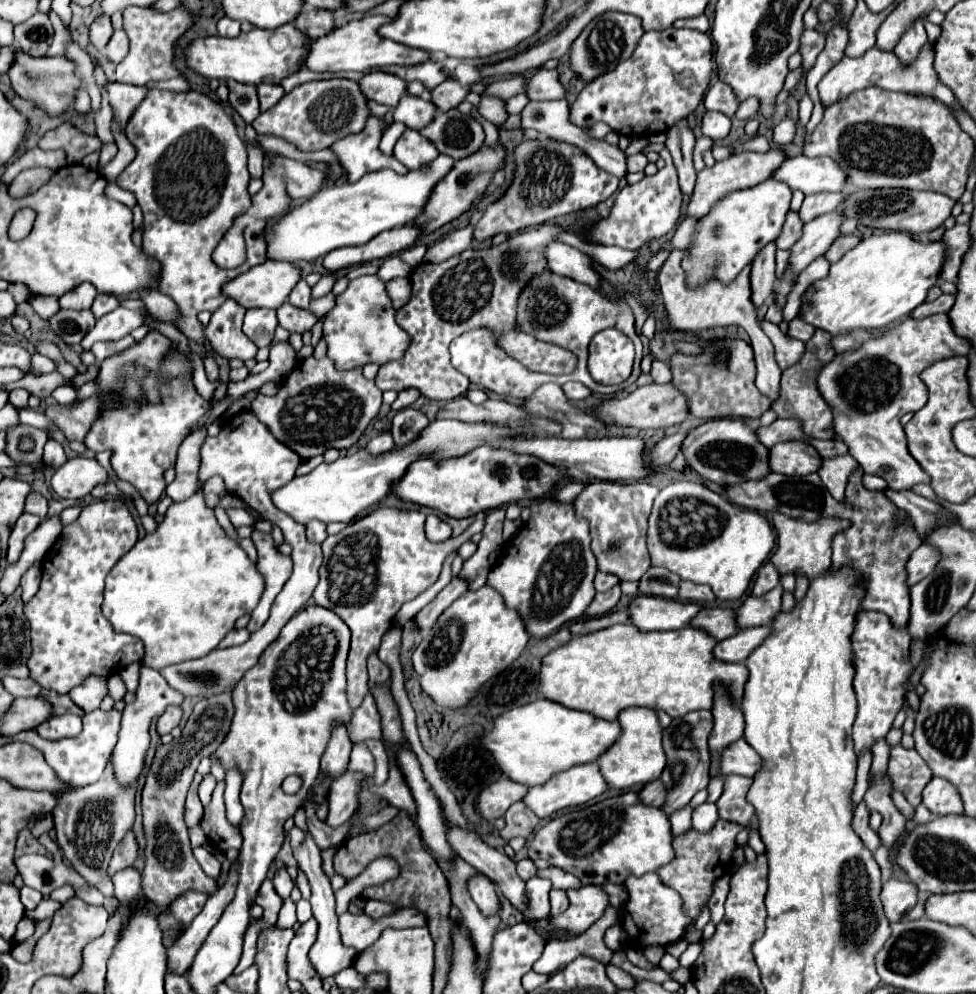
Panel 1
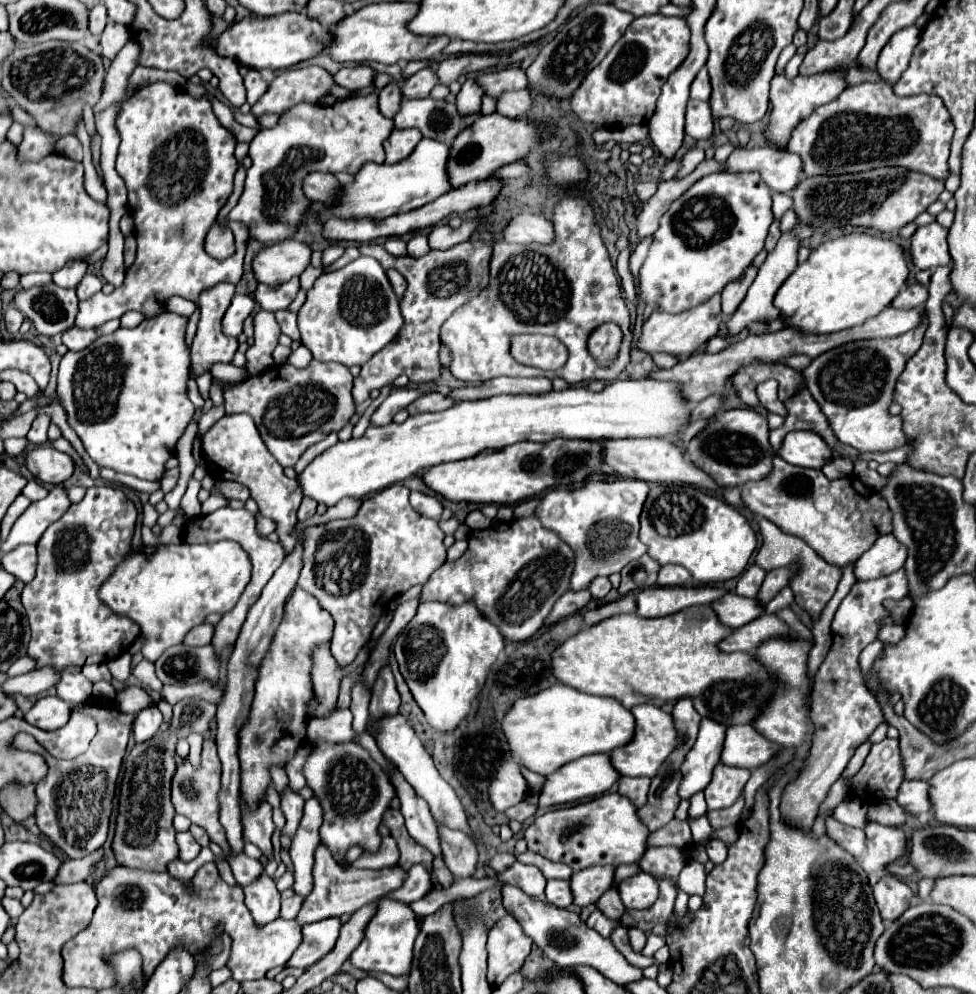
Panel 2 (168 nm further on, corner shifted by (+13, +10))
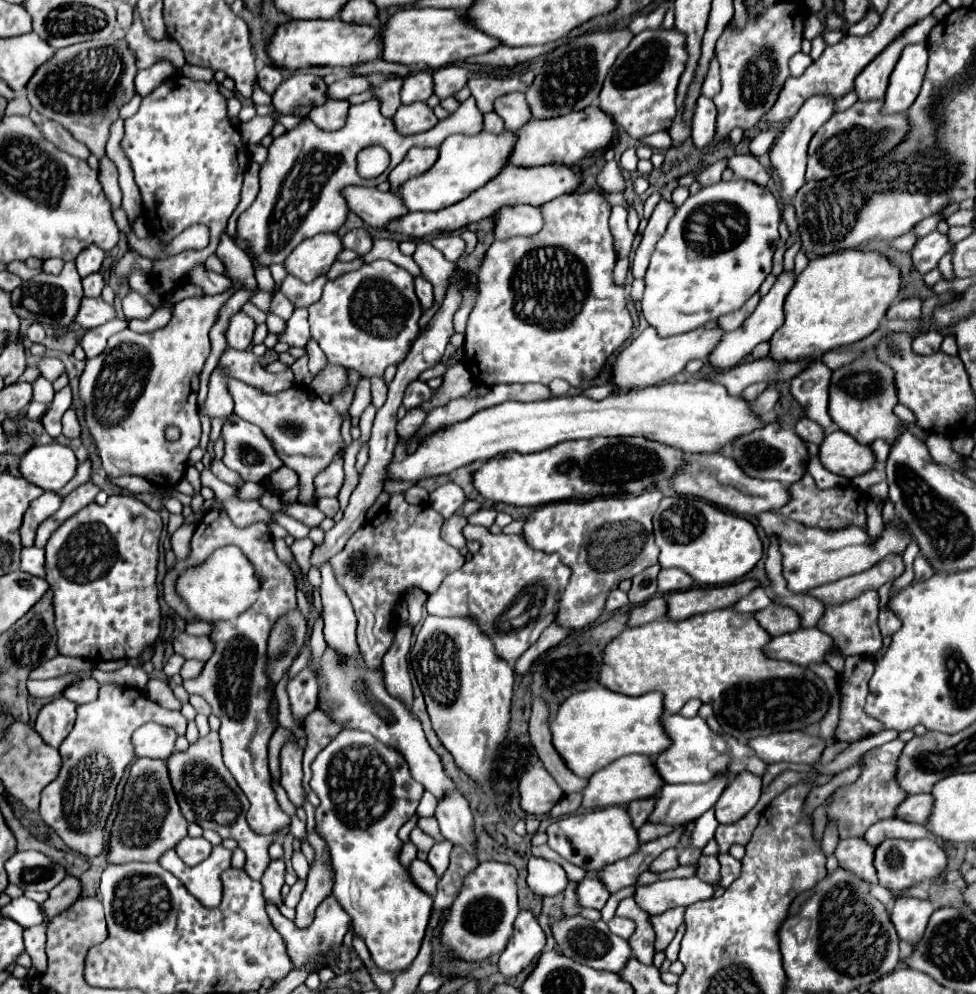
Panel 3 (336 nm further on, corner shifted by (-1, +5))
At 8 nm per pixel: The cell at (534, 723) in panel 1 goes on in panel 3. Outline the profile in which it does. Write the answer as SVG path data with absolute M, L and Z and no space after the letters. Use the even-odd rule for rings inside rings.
M602 685L580 691L568 697L560 705L556 719L550 721L554 747L560 749L560 755L576 775L588 779L624 755L644 753L656 757L666 751L672 741L662 725L664 713L664 695L660 691L640 697L614 693Z

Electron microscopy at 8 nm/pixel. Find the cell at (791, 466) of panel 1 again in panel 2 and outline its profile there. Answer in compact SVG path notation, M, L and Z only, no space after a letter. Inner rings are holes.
M790 432L782 440L778 456L794 466L822 468L830 460L832 450L814 432Z

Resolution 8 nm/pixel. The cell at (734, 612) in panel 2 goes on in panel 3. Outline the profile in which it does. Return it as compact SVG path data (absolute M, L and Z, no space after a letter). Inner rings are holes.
M768 605L764 611L756 613L756 619L772 637L800 629L800 615L786 605Z

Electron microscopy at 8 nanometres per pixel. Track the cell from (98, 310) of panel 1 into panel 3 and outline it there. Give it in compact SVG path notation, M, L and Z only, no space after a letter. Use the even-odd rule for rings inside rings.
M92 273L82 279L82 287L84 287L86 297L100 297L102 287L104 287L104 279L100 273Z

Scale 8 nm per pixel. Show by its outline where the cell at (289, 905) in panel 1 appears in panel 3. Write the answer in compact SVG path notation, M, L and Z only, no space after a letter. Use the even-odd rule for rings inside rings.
M294 851L294 855L292 855L292 867L294 867L298 879L306 879L306 875L308 875L308 863L306 863L306 857L302 855L302 851Z

